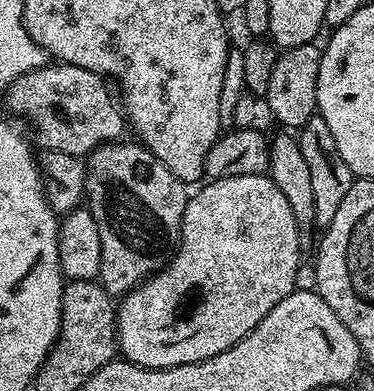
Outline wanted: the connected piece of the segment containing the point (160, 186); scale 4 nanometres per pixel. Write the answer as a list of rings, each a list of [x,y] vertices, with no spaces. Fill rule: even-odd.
[[[121,139],[118,141],[109,141],[106,145],[99,145],[93,152],[89,153],[86,158],[86,176],[84,179],[84,191],[86,194],[86,208],[94,215],[94,219],[98,223],[98,239],[102,239],[102,263],[100,264],[100,275],[98,278],[99,285],[106,290],[114,299],[119,299],[128,293],[136,286],[144,282],[145,277],[152,276],[160,269],[164,268],[172,256],[176,254],[177,249],[180,248],[180,228],[182,227],[182,215],[186,211],[186,203],[190,196],[185,182],[179,181],[168,168],[166,168],[160,160],[149,150],[144,148],[139,143],[131,145],[128,139]]]

